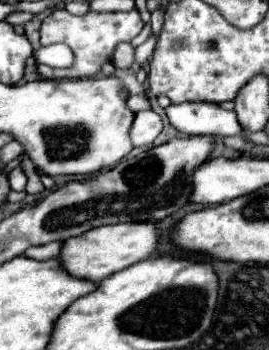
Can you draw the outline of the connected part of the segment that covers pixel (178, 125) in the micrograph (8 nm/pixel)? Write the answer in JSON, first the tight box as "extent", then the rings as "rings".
{"extent":[166,104,250,143],"rings":[[[170,104],[166,108],[170,124],[186,136],[200,136],[200,134],[216,134],[216,136],[240,136],[247,143],[250,140],[242,136],[242,128],[236,120],[234,110],[224,110],[218,104]]]}

